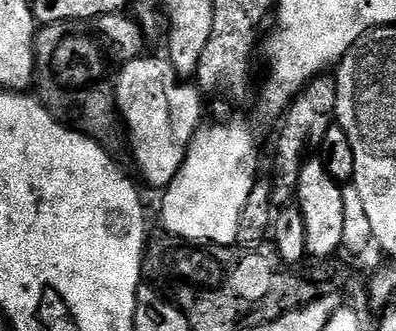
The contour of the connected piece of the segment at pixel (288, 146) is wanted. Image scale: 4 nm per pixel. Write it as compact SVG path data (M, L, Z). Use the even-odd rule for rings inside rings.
M326 73L312 79L300 93L293 98L284 112L285 124L277 135L277 152L273 155L273 207L280 209L290 206L297 198L299 173L303 165L321 146L327 129L337 122L337 81L332 74ZM313 151L313 152L309 152Z

